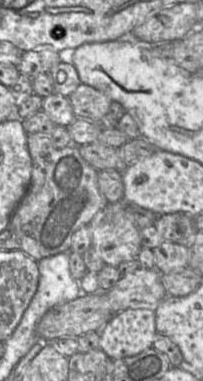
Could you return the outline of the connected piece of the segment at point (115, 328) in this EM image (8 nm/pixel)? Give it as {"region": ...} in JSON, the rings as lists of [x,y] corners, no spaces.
{"region":[[[154,308],[126,309],[99,331],[99,349],[113,360],[152,348],[157,336]]]}

